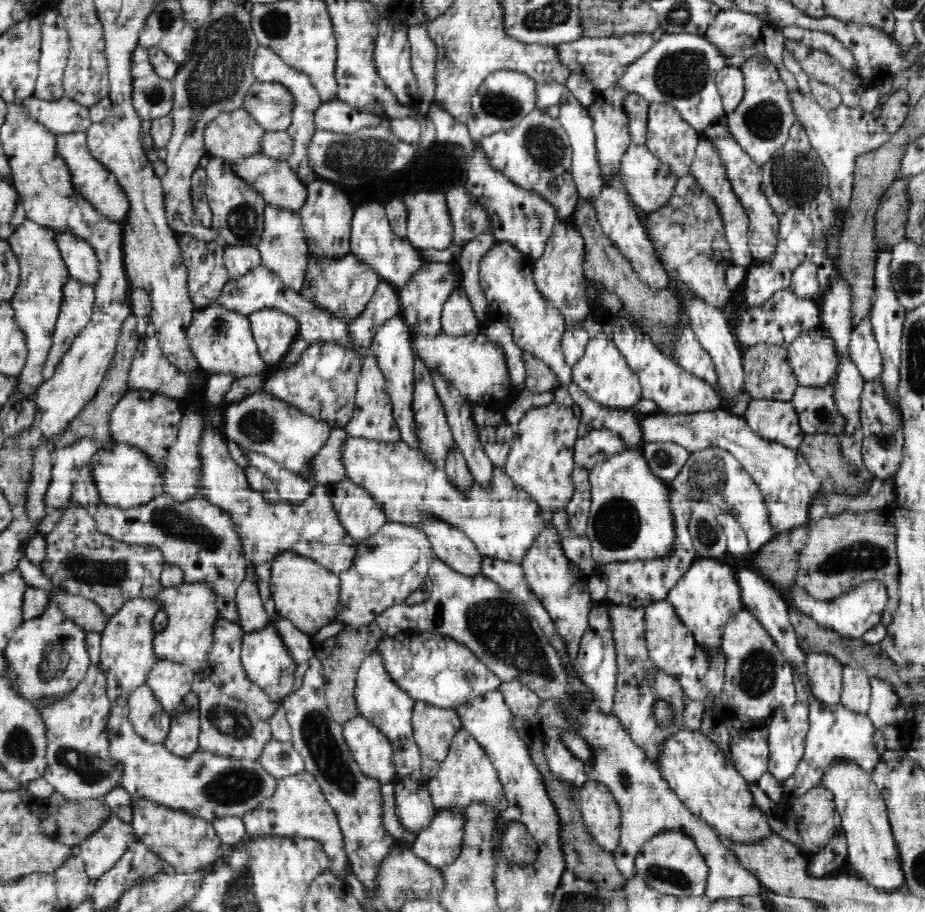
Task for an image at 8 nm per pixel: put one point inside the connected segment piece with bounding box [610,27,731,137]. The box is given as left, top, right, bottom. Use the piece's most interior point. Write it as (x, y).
(680, 70)

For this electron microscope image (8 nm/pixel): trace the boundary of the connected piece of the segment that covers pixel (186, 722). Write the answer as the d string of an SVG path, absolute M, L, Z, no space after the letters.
M190 690L190 693L184 696L180 708L174 713L176 716L171 717L170 732L164 740L164 745L173 755L179 758L190 758L195 755L199 746L199 713L196 707L196 694Z

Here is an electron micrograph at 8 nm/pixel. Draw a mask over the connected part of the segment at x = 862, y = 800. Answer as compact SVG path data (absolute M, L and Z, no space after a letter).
M832 762L821 786L832 791L834 803L841 817L843 840L847 844L846 863L859 874L869 886L885 892L907 888L902 871L899 846L892 833L886 804L871 775L852 762Z

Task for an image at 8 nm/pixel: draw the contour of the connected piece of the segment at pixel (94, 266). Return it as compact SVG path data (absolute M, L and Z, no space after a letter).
M58 231L55 242L64 259L69 276L87 285L95 285L99 277L99 260L88 241L74 233Z

